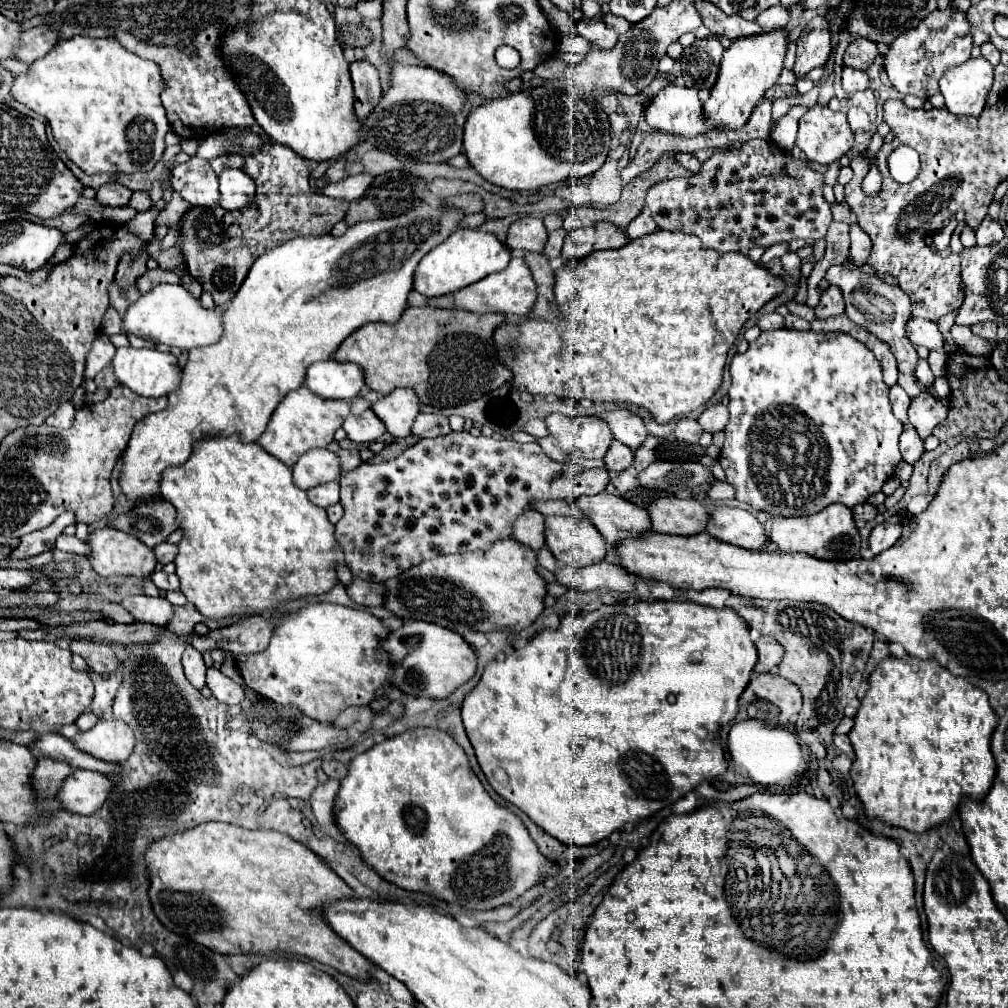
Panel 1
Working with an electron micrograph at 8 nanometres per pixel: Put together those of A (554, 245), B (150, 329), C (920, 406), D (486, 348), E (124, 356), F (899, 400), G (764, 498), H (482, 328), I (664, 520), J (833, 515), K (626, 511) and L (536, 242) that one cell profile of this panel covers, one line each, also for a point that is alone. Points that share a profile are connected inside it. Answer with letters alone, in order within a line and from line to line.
A
B
C
D H
E
F
G
I
J
K
L

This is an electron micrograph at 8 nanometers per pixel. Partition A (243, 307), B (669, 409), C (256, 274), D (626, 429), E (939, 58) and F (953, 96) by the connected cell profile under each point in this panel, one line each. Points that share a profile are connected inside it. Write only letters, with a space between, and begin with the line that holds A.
A C
B
D
E
F

